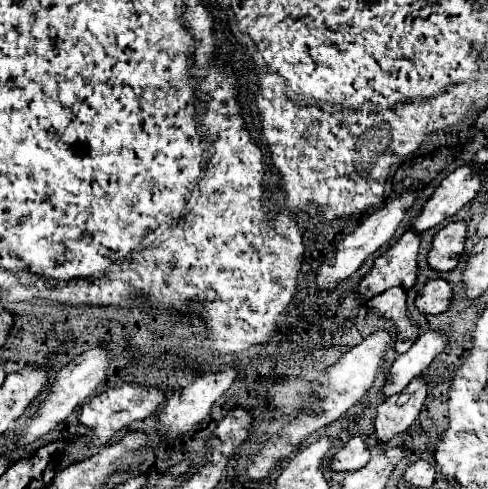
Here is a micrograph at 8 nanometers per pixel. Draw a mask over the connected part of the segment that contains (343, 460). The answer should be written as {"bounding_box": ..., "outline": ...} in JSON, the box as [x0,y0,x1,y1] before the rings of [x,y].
{"bounding_box":[330,436,370,472],"outline":[[[354,436],[344,448],[340,448],[332,460],[330,468],[336,472],[352,472],[358,468],[364,468],[370,460],[370,448],[368,448],[368,436]]]}

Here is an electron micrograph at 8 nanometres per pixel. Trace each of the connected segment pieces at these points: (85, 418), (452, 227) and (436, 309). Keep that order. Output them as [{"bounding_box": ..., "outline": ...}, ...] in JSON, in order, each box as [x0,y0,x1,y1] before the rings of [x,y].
[{"bounding_box":[80,382,166,446],"outline":[[[126,382],[126,384],[114,386],[114,388],[98,394],[98,396],[86,400],[82,404],[80,422],[94,428],[96,436],[92,438],[92,444],[98,446],[98,444],[106,444],[124,426],[130,426],[132,422],[138,422],[138,420],[144,420],[144,418],[156,414],[164,406],[164,402],[166,402],[166,392],[162,388],[146,386],[140,382]]]},{"bounding_box":[428,220,468,272],"outline":[[[458,220],[446,224],[436,236],[432,250],[428,254],[428,264],[434,270],[448,272],[458,266],[458,260],[466,246],[466,234],[468,234],[468,222]]]},{"bounding_box":[416,278,454,314],"outline":[[[436,278],[436,280],[430,280],[420,290],[420,294],[416,296],[416,306],[426,314],[440,314],[450,308],[452,294],[454,294],[452,284],[444,278]]]}]

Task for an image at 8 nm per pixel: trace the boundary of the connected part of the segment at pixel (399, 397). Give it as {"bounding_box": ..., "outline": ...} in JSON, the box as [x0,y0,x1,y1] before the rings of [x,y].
{"bounding_box":[374,376,428,442],"outline":[[[422,376],[414,378],[400,394],[388,396],[378,406],[374,422],[378,442],[388,442],[396,434],[406,432],[418,418],[426,396],[428,396],[428,382]]]}

